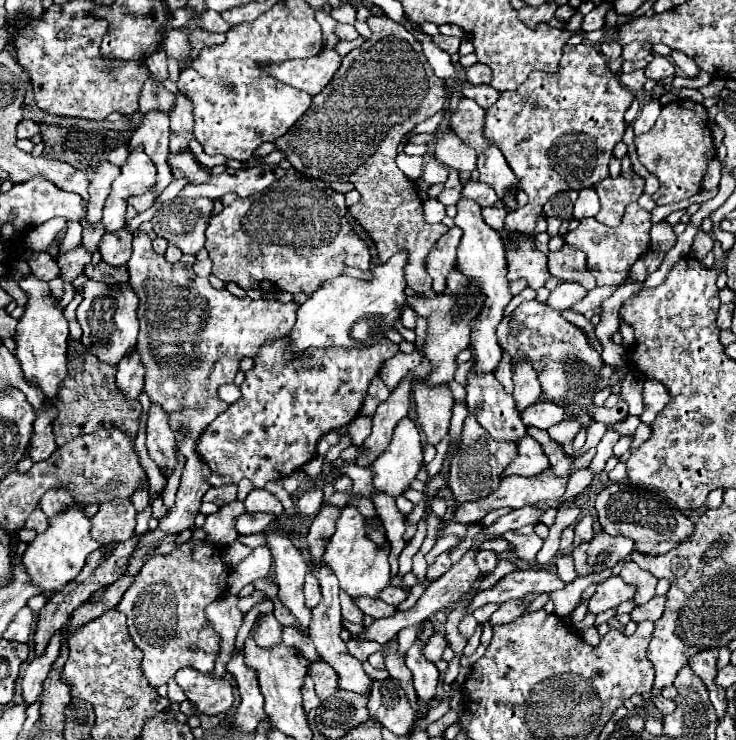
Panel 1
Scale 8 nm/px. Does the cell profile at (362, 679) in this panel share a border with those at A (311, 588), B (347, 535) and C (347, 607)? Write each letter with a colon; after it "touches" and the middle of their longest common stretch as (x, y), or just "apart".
A: touches (319, 586)
B: touches (331, 573)
C: touches (339, 605)

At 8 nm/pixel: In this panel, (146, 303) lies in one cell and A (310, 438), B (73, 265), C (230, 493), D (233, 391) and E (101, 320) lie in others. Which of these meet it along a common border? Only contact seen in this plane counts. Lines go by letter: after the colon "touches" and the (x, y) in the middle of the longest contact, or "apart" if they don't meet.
A: touches (197, 444)
B: apart
C: touches (204, 494)
D: touches (220, 396)
E: touches (136, 310)

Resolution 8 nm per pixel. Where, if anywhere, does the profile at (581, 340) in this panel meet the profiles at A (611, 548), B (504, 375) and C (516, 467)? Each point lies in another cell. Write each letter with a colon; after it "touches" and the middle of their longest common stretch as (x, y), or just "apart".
A: apart
B: touches (508, 355)
C: apart

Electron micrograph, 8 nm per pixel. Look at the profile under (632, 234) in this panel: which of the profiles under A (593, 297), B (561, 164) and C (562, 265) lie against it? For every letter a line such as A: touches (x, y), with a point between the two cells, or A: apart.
A: touches (606, 285)
B: apart
C: touches (586, 261)

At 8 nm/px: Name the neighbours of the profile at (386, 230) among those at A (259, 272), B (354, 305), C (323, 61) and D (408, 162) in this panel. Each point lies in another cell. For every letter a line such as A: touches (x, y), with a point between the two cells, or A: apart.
A: touches (310, 176)
B: touches (405, 265)
C: touches (330, 80)
D: touches (402, 170)

